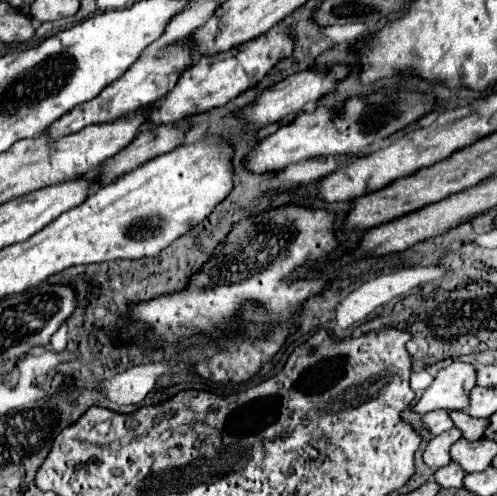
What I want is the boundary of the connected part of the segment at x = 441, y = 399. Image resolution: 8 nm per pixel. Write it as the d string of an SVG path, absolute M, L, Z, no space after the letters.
M455 360L451 366L443 368L433 384L423 392L421 400L415 404L415 412L425 414L437 408L445 410L465 410L469 408L469 392L477 386L477 372L473 364Z

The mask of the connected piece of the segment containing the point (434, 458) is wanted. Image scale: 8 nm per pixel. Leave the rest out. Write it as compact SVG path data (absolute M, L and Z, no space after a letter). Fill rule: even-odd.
M451 428L449 432L443 432L441 436L435 436L435 438L429 442L427 450L423 452L423 462L425 462L427 466L431 466L433 470L437 470L437 468L449 464L449 462L451 462L451 460L449 460L449 448L451 448L459 438L461 438L461 432L457 432L457 428Z

